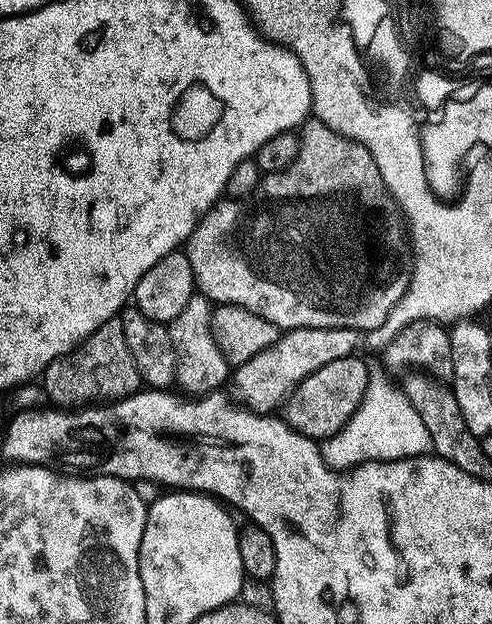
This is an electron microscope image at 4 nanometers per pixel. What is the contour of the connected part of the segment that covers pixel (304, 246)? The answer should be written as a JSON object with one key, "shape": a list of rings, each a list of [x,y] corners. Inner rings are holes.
{"shape":[[[308,119],[302,122],[299,133],[299,150],[297,159],[289,163],[283,171],[260,176],[259,185],[251,192],[249,199],[220,199],[215,206],[197,223],[185,242],[185,252],[189,259],[189,267],[193,267],[193,279],[196,290],[215,305],[236,305],[245,307],[245,311],[253,311],[253,315],[261,315],[261,319],[269,319],[281,331],[300,329],[301,327],[329,327],[330,329],[357,329],[366,331],[381,327],[385,319],[389,319],[389,311],[397,307],[407,285],[411,281],[410,266],[413,254],[410,244],[405,243],[405,222],[399,212],[398,205],[391,198],[385,187],[385,179],[381,179],[381,171],[369,155],[369,151],[361,143],[333,131],[325,122]]]}

